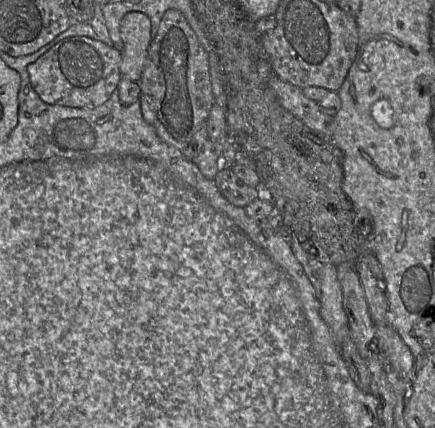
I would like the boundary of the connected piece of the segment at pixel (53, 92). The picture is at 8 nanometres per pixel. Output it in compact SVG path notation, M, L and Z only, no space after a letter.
M73 36L58 42L27 68L32 87L45 103L96 108L104 104L118 87L122 77L121 60L121 51L115 47L96 38Z

